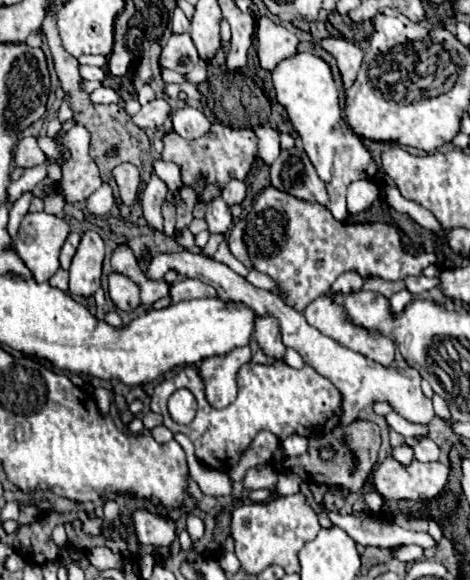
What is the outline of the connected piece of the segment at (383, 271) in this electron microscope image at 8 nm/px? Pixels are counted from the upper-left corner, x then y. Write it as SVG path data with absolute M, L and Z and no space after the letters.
M273 186L265 188L259 196L257 202L253 204L253 210L241 218L229 232L227 236L229 250L231 254L241 260L247 268L267 272L269 276L275 276L279 280L281 290L287 294L283 300L291 304L295 310L303 310L311 300L325 296L331 288L331 284L343 274L343 272L357 272L365 278L383 278L383 280L405 280L407 276L421 276L423 270L435 264L436 255L434 253L422 252L417 256L405 254L399 242L399 234L395 226L373 222L373 224L355 224L355 222L339 222L333 218L333 214L323 208L321 204L311 204L303 202L287 192L281 192Z

